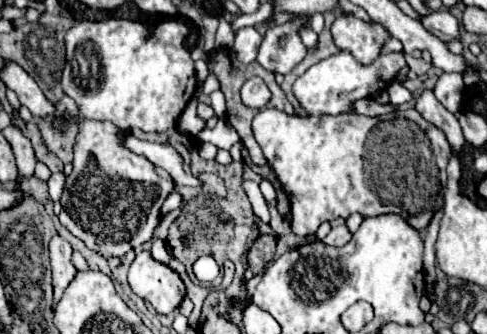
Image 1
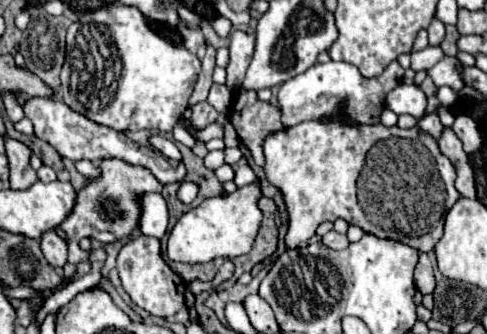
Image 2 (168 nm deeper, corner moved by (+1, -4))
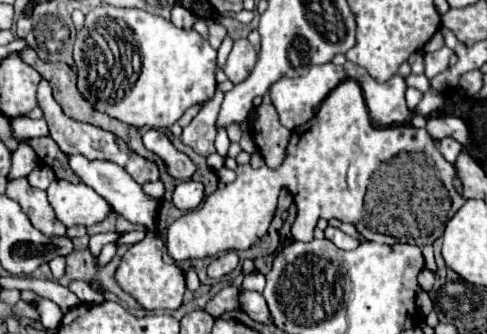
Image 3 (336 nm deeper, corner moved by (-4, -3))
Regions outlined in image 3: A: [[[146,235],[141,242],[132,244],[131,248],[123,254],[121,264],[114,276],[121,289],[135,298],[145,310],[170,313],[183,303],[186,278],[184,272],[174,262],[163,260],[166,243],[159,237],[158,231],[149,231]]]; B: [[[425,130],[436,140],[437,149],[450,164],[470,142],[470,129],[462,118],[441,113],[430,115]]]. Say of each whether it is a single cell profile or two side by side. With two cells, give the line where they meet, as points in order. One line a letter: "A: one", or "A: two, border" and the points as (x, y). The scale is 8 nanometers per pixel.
A: one
B: two, border (436, 141), (444, 135), (448, 135), (464, 147)

